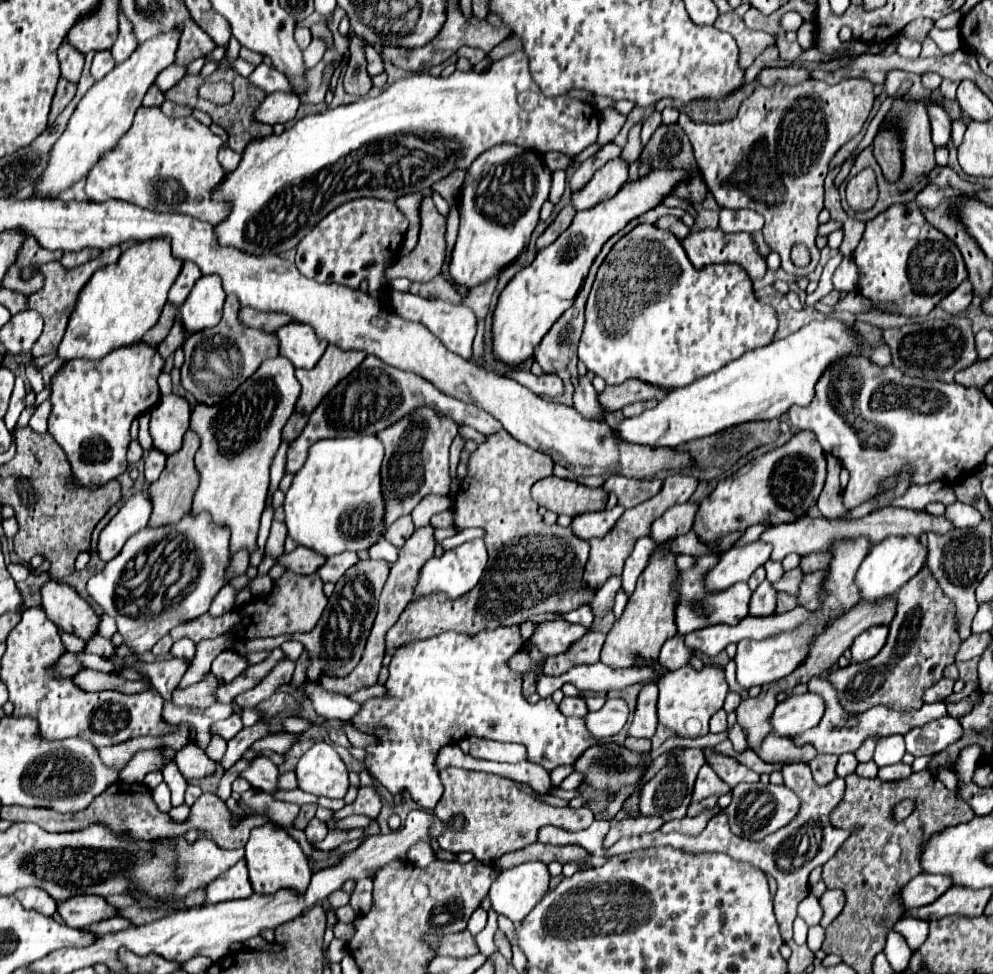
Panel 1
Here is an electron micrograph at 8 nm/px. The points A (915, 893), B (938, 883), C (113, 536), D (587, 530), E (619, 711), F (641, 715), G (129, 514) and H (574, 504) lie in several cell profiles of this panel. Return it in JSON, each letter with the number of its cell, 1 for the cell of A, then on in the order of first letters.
{"A":1,"B":1,"C":2,"D":3,"E":4,"F":5,"G":2,"H":6}

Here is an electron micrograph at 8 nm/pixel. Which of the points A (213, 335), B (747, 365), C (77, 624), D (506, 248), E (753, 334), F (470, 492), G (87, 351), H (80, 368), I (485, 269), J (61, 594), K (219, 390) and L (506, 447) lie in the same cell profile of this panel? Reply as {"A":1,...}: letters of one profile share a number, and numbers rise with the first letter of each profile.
{"A":1,"B":2,"C":3,"D":4,"E":5,"F":6,"G":7,"H":8,"I":4,"J":3,"K":1,"L":6}

